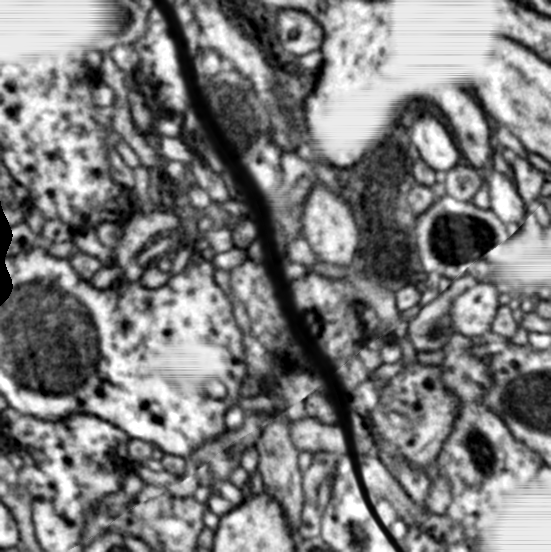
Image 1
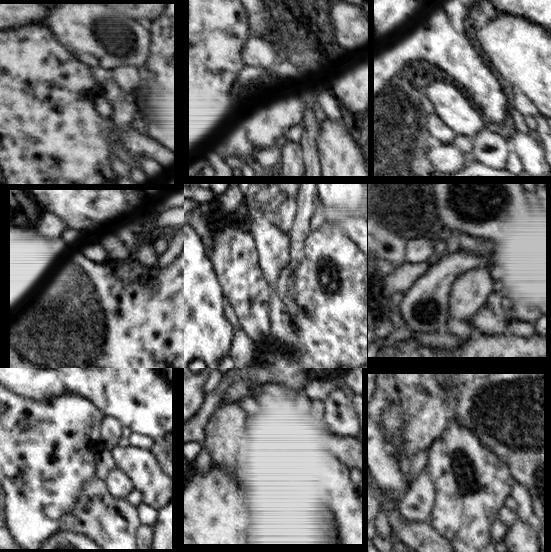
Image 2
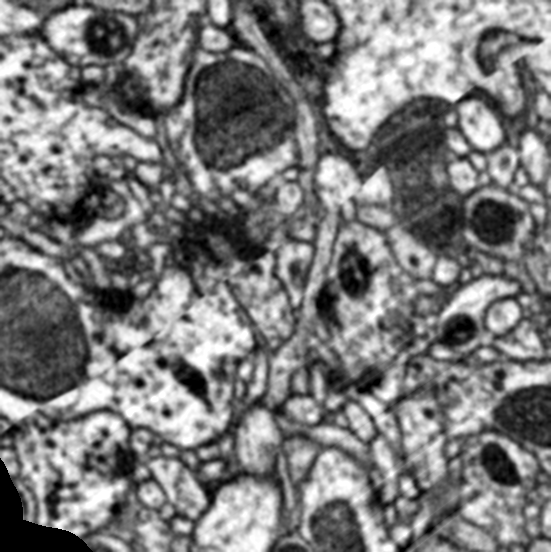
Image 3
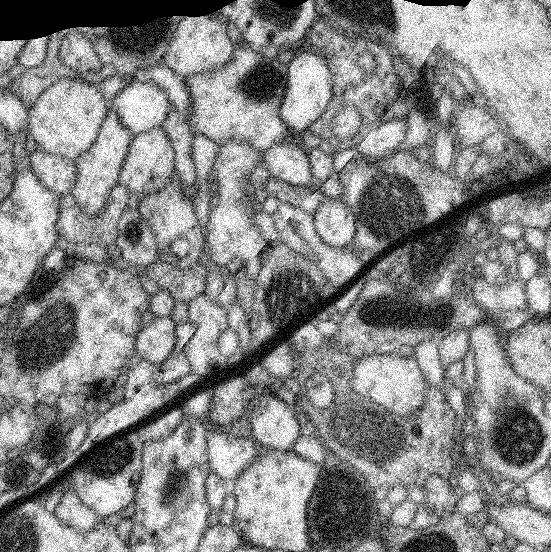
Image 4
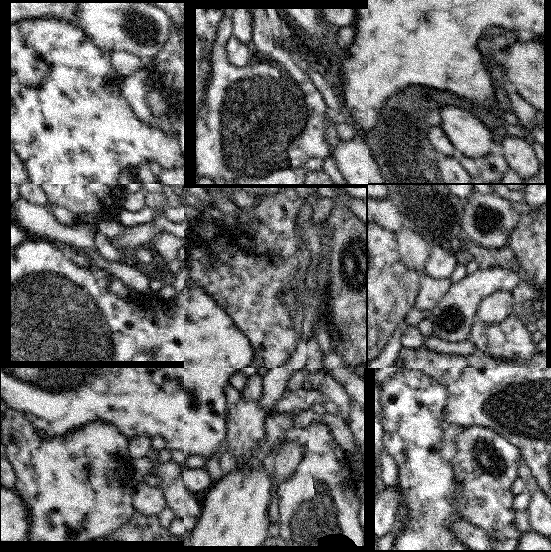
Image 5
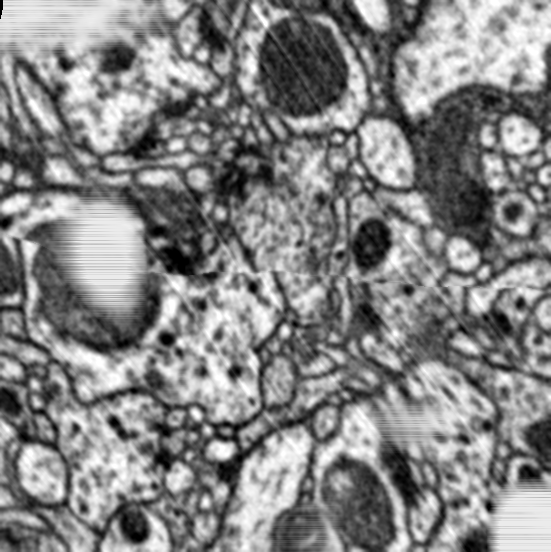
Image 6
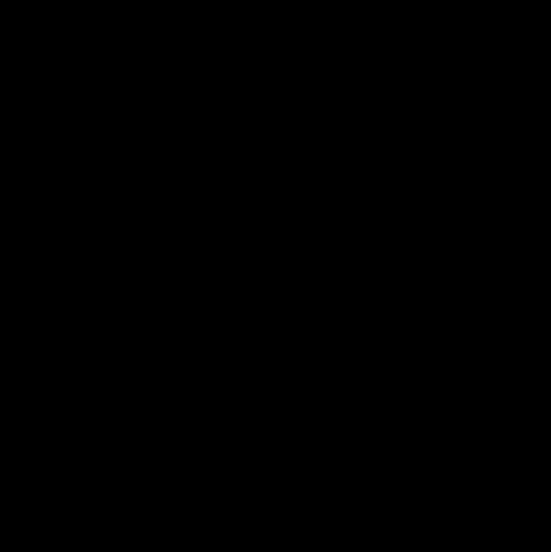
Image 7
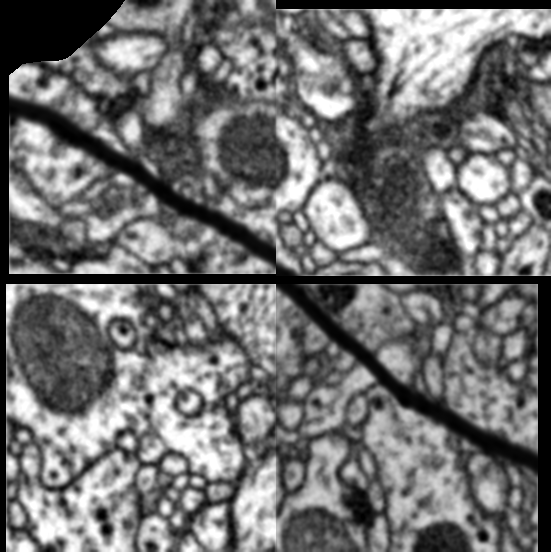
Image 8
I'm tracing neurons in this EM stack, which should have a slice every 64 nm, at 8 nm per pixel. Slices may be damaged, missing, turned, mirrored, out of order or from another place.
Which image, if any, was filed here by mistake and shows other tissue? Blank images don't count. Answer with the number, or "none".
4

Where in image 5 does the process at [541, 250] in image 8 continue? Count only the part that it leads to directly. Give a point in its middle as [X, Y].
[539, 191]

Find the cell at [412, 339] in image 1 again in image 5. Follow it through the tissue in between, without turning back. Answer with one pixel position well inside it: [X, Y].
[452, 320]

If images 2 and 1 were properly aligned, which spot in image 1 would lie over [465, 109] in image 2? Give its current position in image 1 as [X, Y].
[447, 145]

